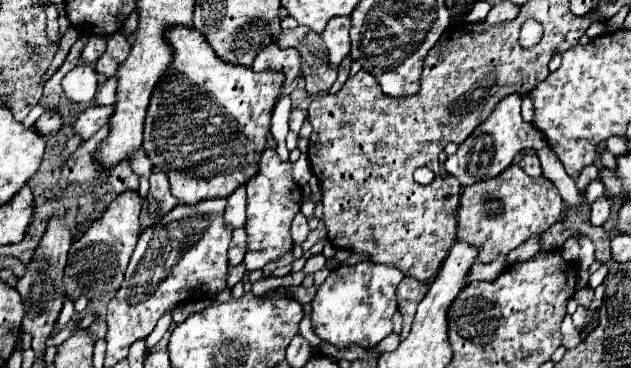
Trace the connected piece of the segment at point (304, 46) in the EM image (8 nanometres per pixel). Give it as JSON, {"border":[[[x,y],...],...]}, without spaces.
{"border":[[[298,26],[296,30],[284,30],[278,40],[280,46],[294,46],[300,52],[308,94],[326,92],[334,84],[336,70],[328,66],[328,52],[318,34],[306,30],[306,26]]]}

